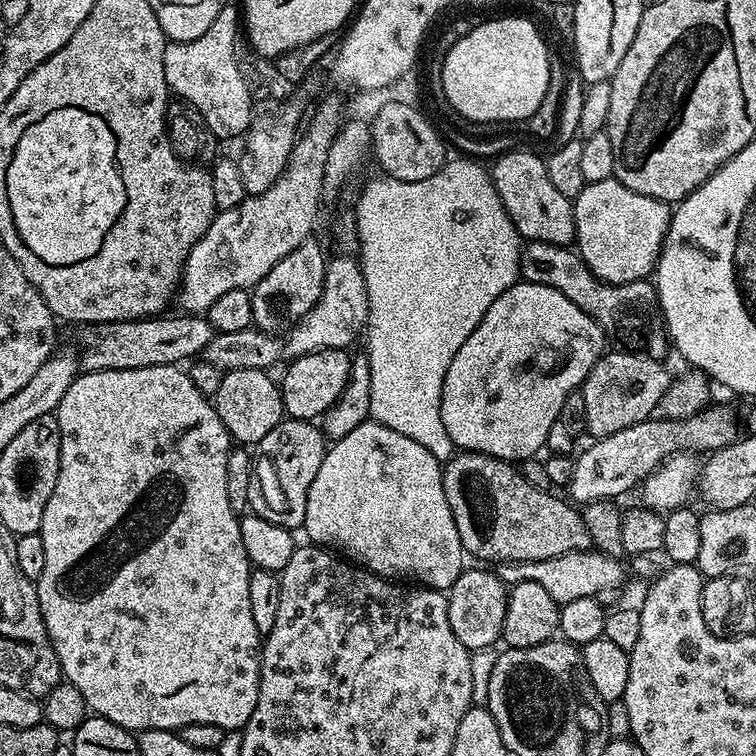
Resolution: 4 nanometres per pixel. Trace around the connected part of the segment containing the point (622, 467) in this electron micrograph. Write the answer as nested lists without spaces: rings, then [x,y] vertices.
[[[709,406],[684,420],[649,418],[634,426],[626,426],[626,430],[618,430],[618,434],[610,434],[601,440],[593,439],[592,445],[580,457],[575,457],[574,474],[566,485],[566,492],[580,506],[592,504],[595,500],[612,500],[632,487],[633,491],[659,464],[678,452],[711,454],[717,448],[735,444],[737,439],[736,416],[728,408]]]

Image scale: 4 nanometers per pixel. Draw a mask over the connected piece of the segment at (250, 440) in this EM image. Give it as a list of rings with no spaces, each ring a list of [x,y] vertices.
[[[263,368],[230,370],[224,373],[222,386],[218,386],[214,397],[216,413],[237,445],[259,445],[260,440],[266,438],[266,434],[270,434],[270,430],[274,430],[274,426],[285,419],[279,383],[268,376],[271,375]]]

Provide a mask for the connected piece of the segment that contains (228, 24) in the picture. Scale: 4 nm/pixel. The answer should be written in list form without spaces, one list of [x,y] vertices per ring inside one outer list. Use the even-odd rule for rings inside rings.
[[[226,6],[218,18],[210,22],[210,30],[206,30],[202,38],[194,38],[190,42],[169,42],[164,51],[169,93],[187,104],[202,121],[203,127],[220,140],[243,137],[254,119],[254,101],[236,57],[236,28],[238,32],[237,9],[235,12],[232,6]]]

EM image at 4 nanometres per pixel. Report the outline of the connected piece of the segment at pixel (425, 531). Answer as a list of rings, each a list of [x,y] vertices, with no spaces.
[[[369,422],[358,426],[355,430],[350,430],[346,438],[335,441],[325,451],[322,458],[322,466],[318,466],[318,474],[314,474],[314,482],[310,482],[310,494],[306,498],[306,518],[304,519],[303,535],[309,536],[311,543],[316,546],[323,546],[349,561],[355,562],[359,567],[367,568],[376,576],[385,578],[403,578],[408,582],[415,582],[417,585],[437,590],[447,590],[454,586],[454,582],[459,578],[460,573],[465,571],[466,553],[458,526],[454,526],[454,514],[450,514],[450,502],[446,502],[446,490],[444,489],[444,470],[441,461],[426,450],[426,446],[418,446],[414,438],[406,438],[406,434],[398,434],[398,430],[390,430],[386,426]]]

